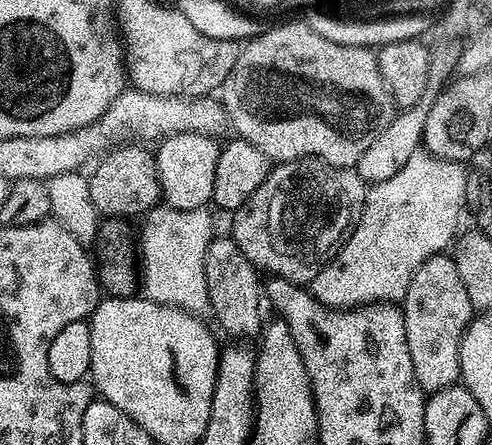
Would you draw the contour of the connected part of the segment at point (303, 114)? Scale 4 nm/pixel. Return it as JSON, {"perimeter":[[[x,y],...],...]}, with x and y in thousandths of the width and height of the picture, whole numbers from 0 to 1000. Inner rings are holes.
{"perimeter":[[[614,45],[547,61],[539,74],[512,85],[490,110],[476,153],[443,204],[443,222],[470,290],[480,290],[486,308],[561,369],[600,364],[604,355],[648,355],[673,373],[722,375],[744,333],[809,254],[768,162],[764,124],[750,106],[679,97]]]}

